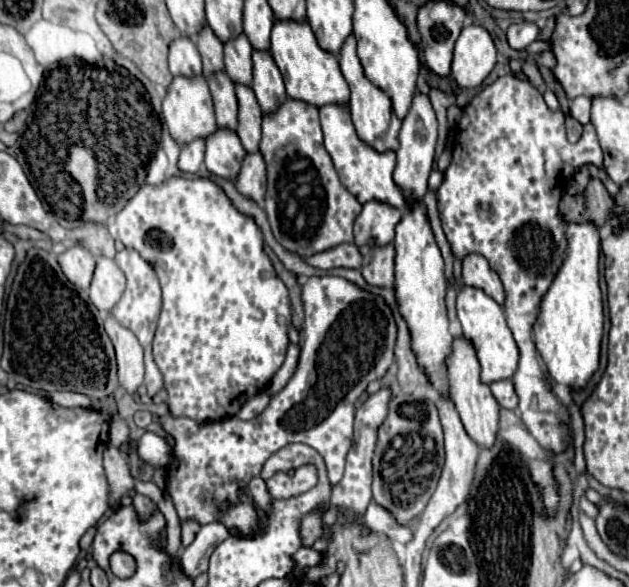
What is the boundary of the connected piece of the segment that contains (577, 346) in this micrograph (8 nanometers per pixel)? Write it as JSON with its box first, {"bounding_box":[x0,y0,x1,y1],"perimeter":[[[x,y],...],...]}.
{"bounding_box":[533,224,603,392],"perimeter":[[[593,224],[567,226],[567,258],[557,272],[549,292],[541,302],[541,312],[533,328],[535,348],[555,384],[565,384],[571,392],[583,390],[599,368],[603,336],[603,300],[599,288],[599,232]]]}

